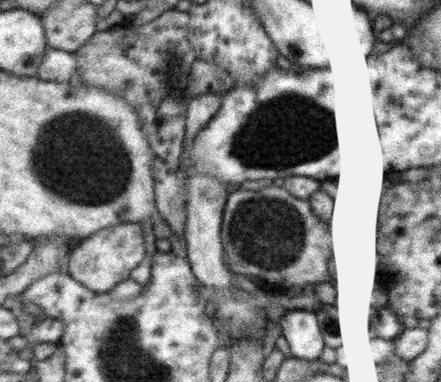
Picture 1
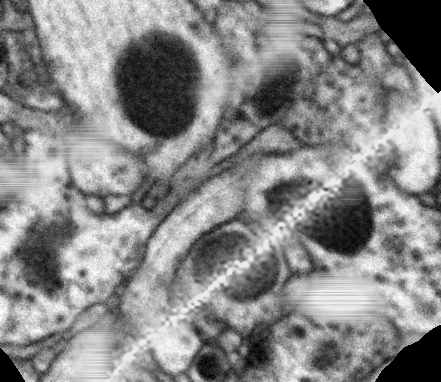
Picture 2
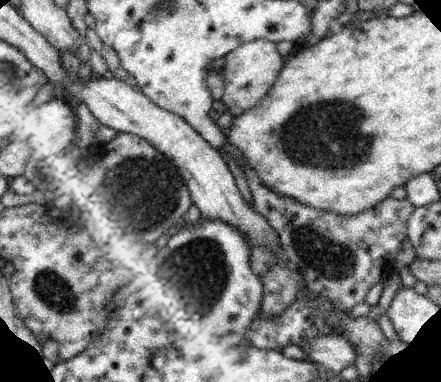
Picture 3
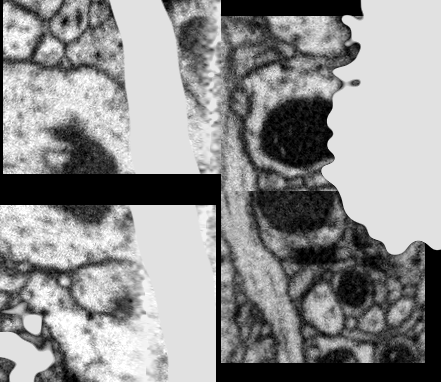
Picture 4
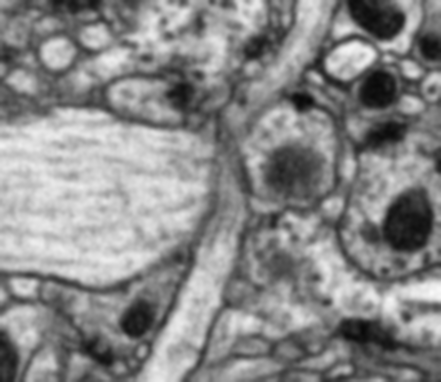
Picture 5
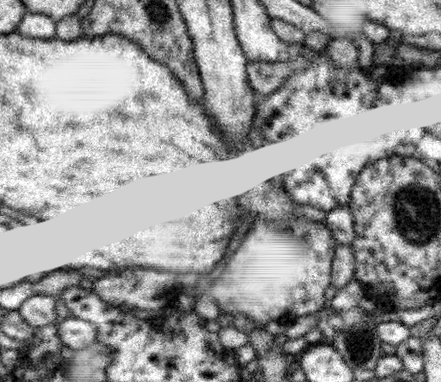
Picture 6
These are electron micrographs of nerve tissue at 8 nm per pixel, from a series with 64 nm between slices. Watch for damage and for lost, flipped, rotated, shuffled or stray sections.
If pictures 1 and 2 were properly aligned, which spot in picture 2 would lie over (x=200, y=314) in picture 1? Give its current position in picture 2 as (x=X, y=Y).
(x=119, y=271)

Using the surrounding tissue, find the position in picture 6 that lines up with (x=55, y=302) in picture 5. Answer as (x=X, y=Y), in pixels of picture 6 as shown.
(x=75, y=16)

